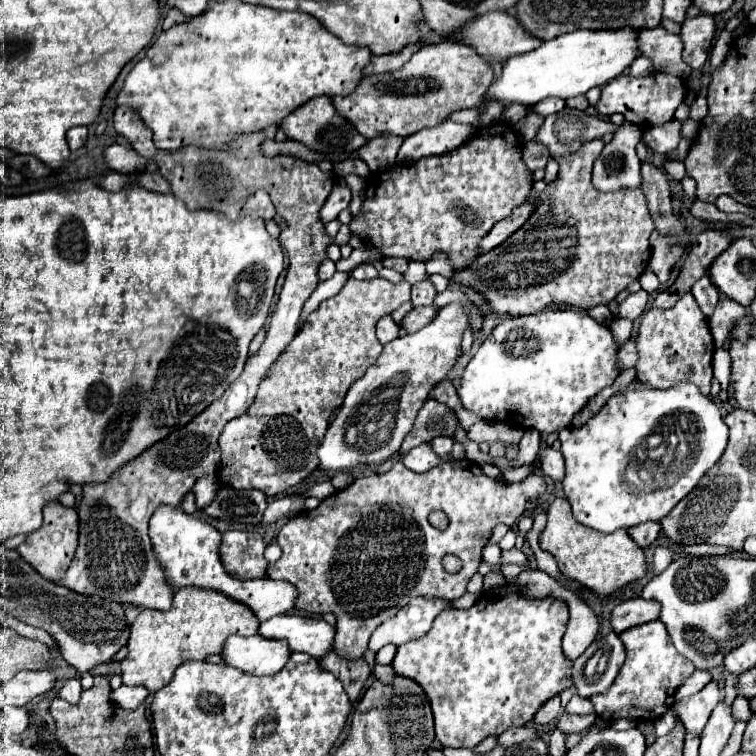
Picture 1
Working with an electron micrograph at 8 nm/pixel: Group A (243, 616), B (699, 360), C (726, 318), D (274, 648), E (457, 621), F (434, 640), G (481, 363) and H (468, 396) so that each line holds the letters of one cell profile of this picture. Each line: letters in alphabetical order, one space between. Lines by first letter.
A
B
C
D
E F
G H

